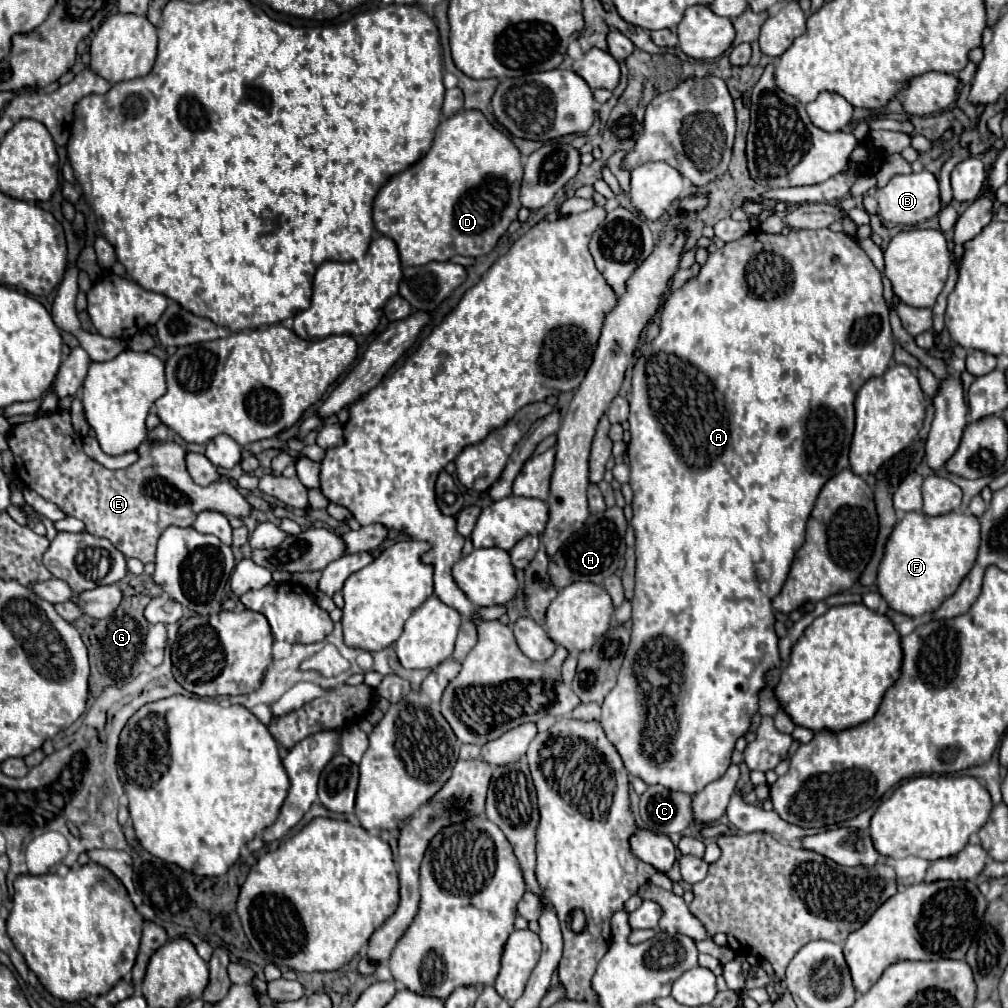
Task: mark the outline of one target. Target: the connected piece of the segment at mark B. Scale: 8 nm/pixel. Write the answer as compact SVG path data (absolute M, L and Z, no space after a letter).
M930 171L910 173L910 175L896 175L890 183L878 191L878 215L894 225L916 225L920 221L932 219L940 213L940 191L938 181Z

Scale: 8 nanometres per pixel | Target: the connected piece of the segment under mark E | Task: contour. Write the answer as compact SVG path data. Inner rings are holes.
M68 409L14 425L8 435L8 445L14 453L16 475L32 491L58 505L68 517L80 519L86 533L110 539L128 559L136 557L142 563L154 561L158 535L168 525L178 523L178 527L190 527L196 515L206 509L234 517L246 517L250 513L248 501L230 481L214 481L208 487L196 485L186 471L186 451L174 441L156 443L144 439L136 447L136 463L126 469L106 469L84 453L82 439L72 427Z

